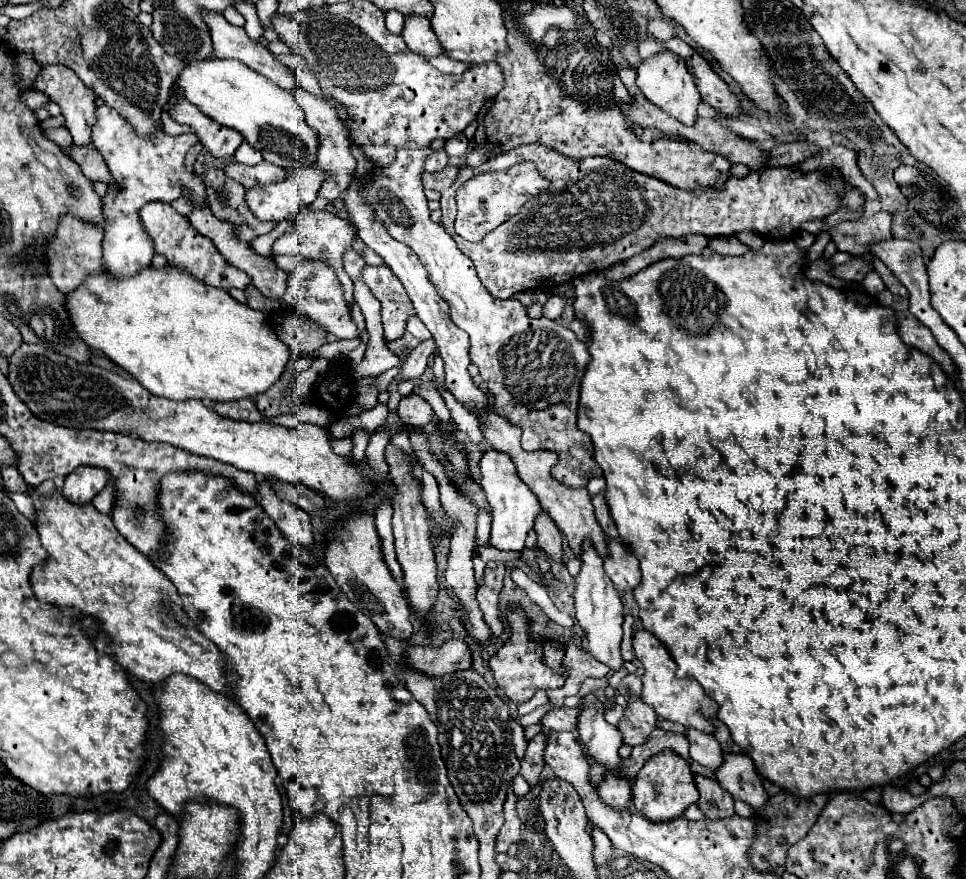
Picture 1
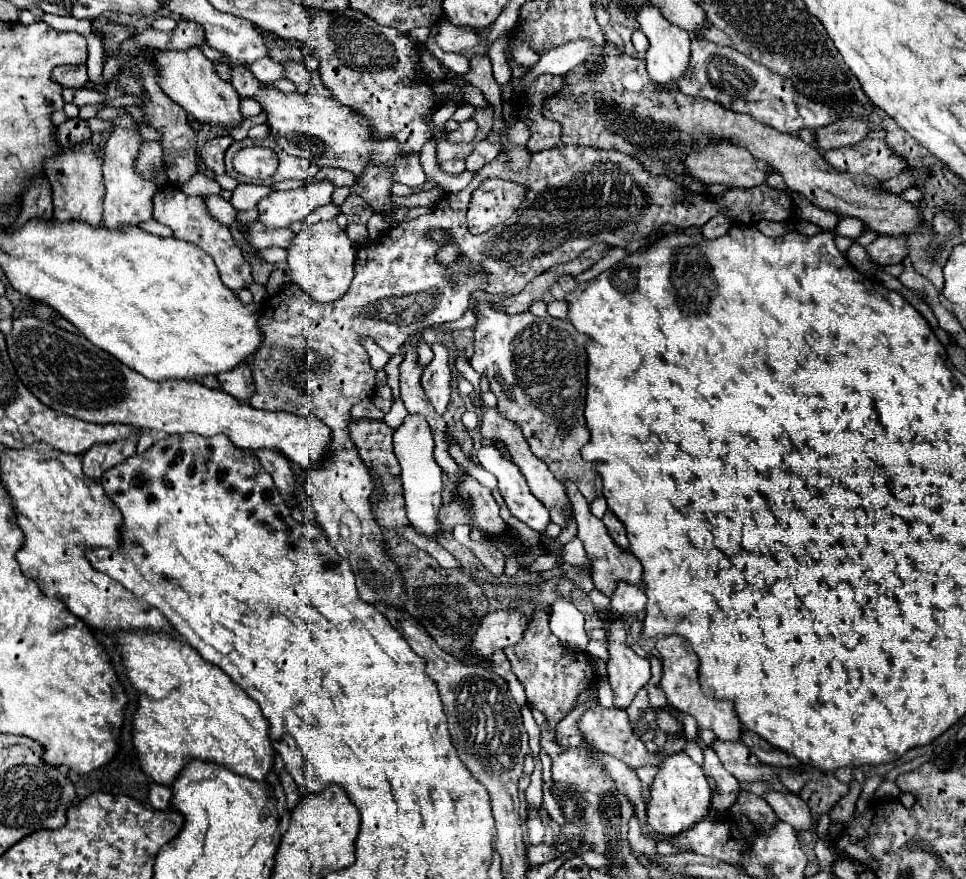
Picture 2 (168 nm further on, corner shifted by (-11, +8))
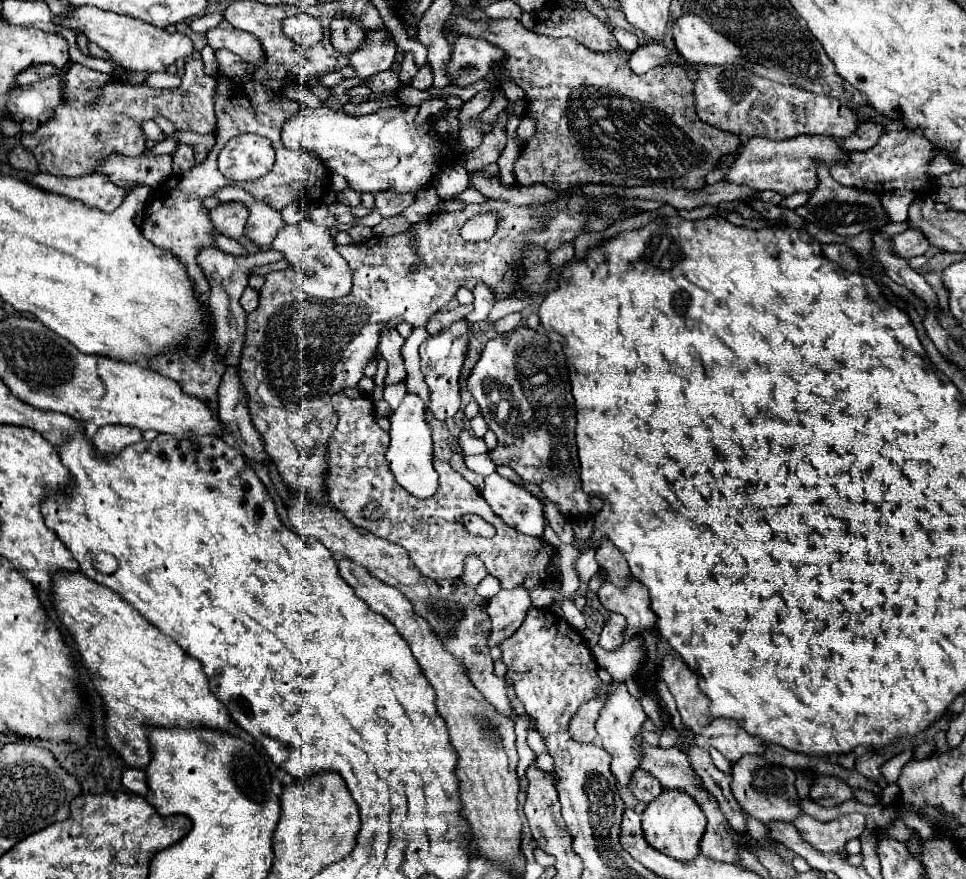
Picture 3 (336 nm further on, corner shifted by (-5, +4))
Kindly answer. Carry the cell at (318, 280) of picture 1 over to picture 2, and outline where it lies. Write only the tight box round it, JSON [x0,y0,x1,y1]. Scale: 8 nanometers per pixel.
[287,222,355,304]

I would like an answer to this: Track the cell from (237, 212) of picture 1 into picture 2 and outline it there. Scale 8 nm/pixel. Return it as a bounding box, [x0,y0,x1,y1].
[199,136,231,174]

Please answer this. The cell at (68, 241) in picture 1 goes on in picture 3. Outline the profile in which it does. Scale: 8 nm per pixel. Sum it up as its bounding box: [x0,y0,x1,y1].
[21,60,217,178]

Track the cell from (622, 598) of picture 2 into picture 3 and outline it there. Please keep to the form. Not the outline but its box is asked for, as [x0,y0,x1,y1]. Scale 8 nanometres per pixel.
[599,612,627,650]

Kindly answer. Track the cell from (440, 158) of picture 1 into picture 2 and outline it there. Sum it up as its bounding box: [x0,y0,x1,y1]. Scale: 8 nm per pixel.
[439,160,465,174]

